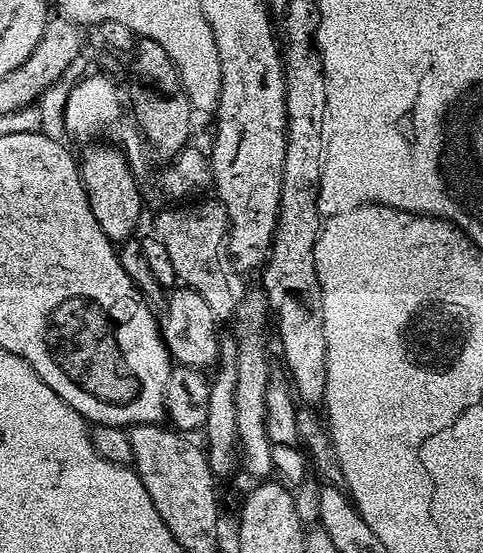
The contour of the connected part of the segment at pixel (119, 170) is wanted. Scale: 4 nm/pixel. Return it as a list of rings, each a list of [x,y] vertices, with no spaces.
[[[95,143],[78,158],[79,175],[83,178],[83,186],[89,199],[89,207],[93,211],[93,219],[97,219],[97,227],[105,231],[105,235],[113,243],[132,240],[136,236],[135,228],[139,225],[139,216],[143,213],[143,197],[139,194],[139,185],[135,182],[136,170],[128,163],[123,150],[111,143]]]

